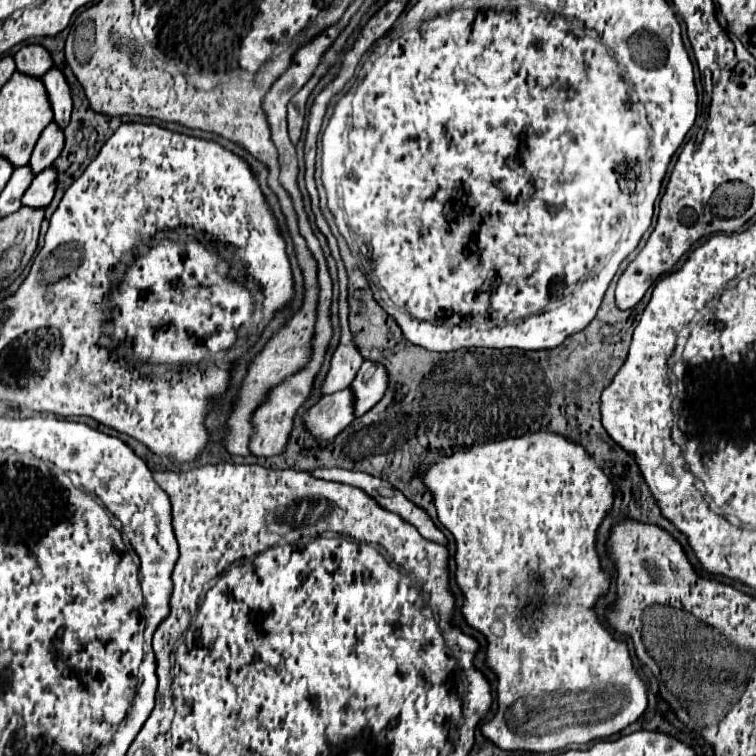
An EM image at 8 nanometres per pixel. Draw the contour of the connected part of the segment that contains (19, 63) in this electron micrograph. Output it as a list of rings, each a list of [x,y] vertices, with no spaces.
[[[36,43],[24,45],[14,55],[14,61],[16,61],[16,69],[18,71],[34,75],[34,77],[42,77],[52,67],[50,51],[46,51],[42,45],[36,45]]]

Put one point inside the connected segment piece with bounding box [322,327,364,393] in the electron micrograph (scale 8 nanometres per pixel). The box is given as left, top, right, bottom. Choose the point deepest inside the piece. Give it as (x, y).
(346, 361)

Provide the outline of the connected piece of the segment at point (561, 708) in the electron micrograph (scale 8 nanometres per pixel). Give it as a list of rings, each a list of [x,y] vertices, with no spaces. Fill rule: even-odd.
[[[538,431],[532,435],[499,439],[496,440],[496,443],[472,445],[468,451],[458,451],[456,455],[432,465],[426,471],[424,481],[426,481],[428,491],[434,497],[440,523],[444,527],[448,527],[456,539],[456,565],[458,565],[456,581],[466,597],[462,613],[464,613],[468,625],[472,625],[474,629],[482,631],[488,637],[488,665],[498,675],[498,683],[496,683],[498,713],[492,721],[482,725],[484,735],[492,743],[496,743],[500,749],[506,749],[506,751],[552,753],[552,751],[564,749],[566,745],[574,745],[574,743],[582,745],[582,743],[588,743],[594,739],[610,737],[610,735],[622,731],[624,727],[628,727],[630,723],[634,723],[648,705],[646,687],[640,681],[640,677],[634,673],[634,669],[630,667],[630,655],[628,655],[626,643],[616,641],[612,637],[612,633],[596,619],[596,615],[592,611],[592,605],[596,603],[596,599],[600,595],[604,595],[608,591],[608,583],[610,583],[610,575],[600,571],[600,561],[596,555],[596,547],[592,543],[596,539],[596,529],[602,523],[602,517],[606,515],[606,511],[612,507],[612,499],[614,499],[612,483],[604,475],[604,471],[596,467],[594,459],[580,445],[564,439],[562,435]],[[498,607],[506,607],[506,617],[502,617],[502,623],[504,623],[502,635],[494,635],[490,629],[492,623],[498,619],[498,615],[496,615]],[[524,699],[528,699],[528,703],[538,703],[538,727],[508,727],[508,711],[512,711],[512,707],[516,707],[516,703],[524,703]]]

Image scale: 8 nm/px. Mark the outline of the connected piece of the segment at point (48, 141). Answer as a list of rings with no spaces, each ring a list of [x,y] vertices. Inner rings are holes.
[[[52,121],[40,135],[36,147],[34,147],[34,153],[32,153],[32,159],[30,159],[30,167],[34,173],[50,167],[60,151],[64,149],[64,131],[58,127],[56,121]]]

